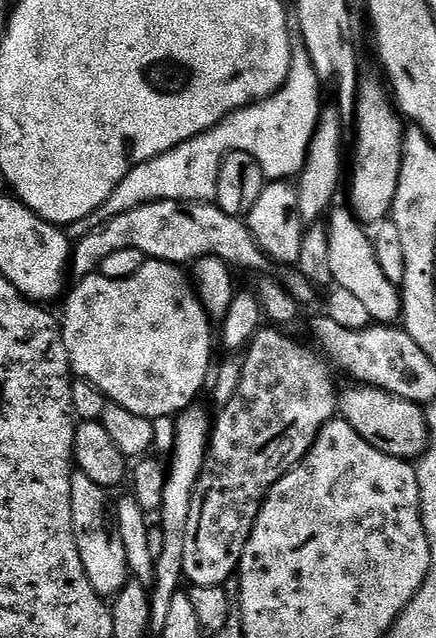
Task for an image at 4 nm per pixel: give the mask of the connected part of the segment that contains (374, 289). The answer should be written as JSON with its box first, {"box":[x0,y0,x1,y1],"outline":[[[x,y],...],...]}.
{"box":[326,206,402,324],"outline":[[[337,206],[326,219],[333,284],[358,297],[359,303],[370,312],[373,324],[395,324],[402,315],[401,288],[392,283],[390,277],[386,277],[386,273],[382,273],[382,265],[378,265],[378,257],[374,253],[372,235],[364,232],[367,230],[347,206],[339,207]]]}

